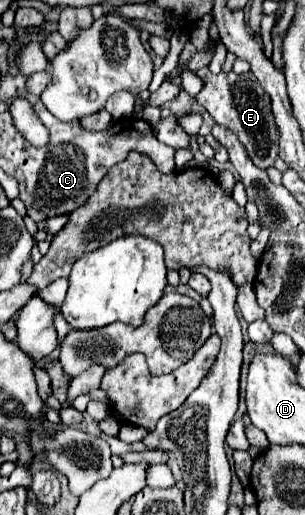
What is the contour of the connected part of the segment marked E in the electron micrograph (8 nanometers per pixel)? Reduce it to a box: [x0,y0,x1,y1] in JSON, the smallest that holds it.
[195,68,289,172]

